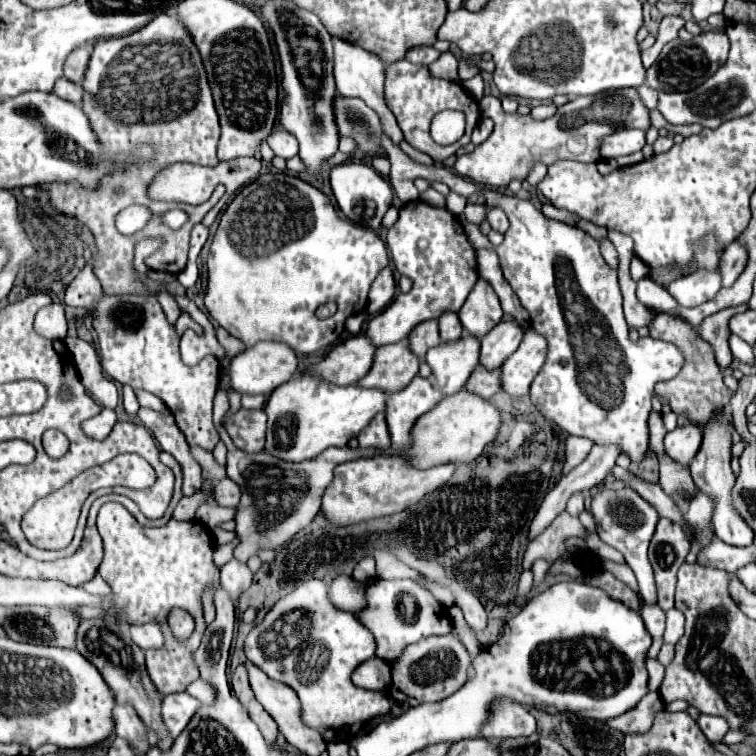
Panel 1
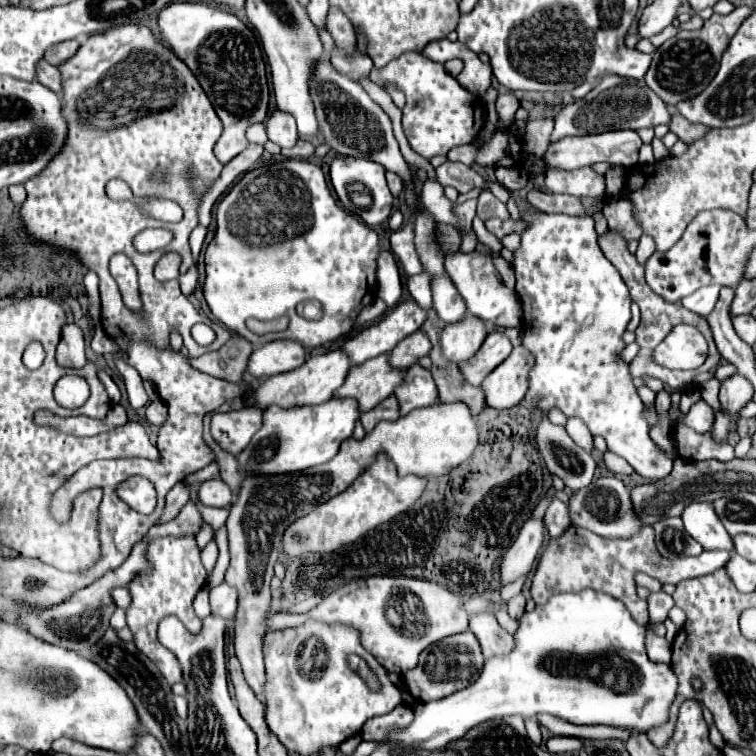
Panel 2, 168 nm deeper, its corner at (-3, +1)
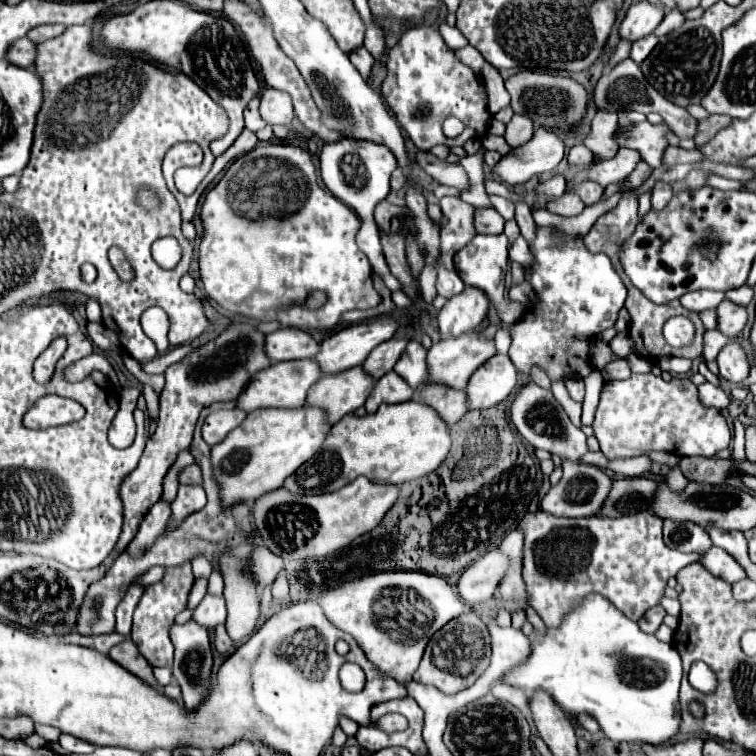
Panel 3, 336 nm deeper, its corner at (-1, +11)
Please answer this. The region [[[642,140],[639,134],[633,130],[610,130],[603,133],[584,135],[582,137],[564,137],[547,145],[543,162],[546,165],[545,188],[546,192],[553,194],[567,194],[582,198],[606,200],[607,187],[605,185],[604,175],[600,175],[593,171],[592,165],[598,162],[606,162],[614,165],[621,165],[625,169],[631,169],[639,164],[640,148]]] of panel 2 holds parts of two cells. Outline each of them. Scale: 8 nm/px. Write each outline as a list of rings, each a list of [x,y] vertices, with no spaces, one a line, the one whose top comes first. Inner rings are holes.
[[[616,129],[598,134],[587,134],[582,137],[564,137],[557,141],[557,143],[547,145],[543,162],[545,162],[546,170],[551,168],[571,170],[585,167],[586,165],[592,166],[594,163],[603,161],[616,166],[621,165],[625,169],[631,169],[631,167],[639,164],[641,147],[642,140],[637,132],[629,129]]]
[[[590,165],[571,170],[561,168],[546,170],[543,174],[546,192],[572,195],[579,200],[582,198],[606,200],[605,177],[593,170]]]

